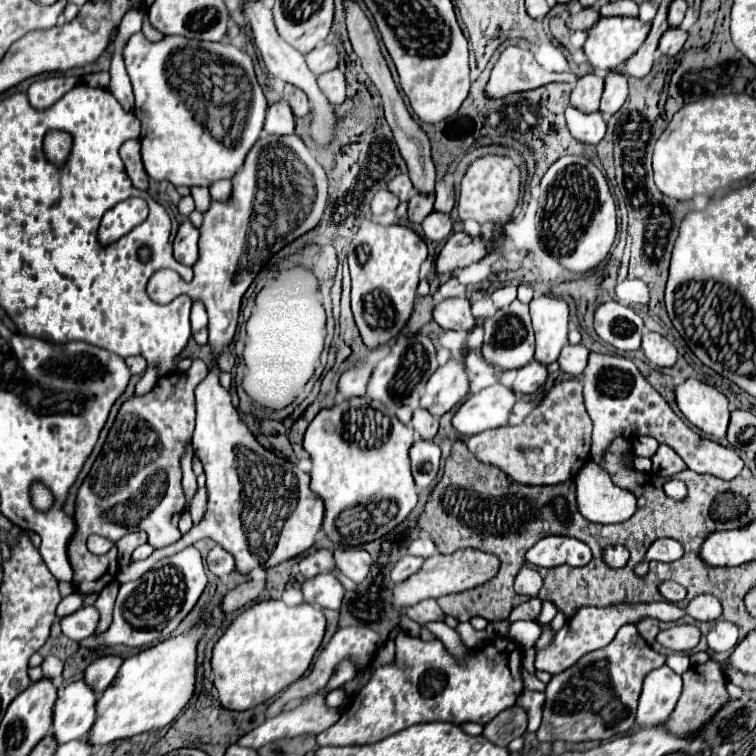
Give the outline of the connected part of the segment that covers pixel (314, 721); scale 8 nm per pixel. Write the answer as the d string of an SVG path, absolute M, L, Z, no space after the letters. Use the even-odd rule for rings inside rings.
M323 692L311 694L305 704L281 712L275 718L265 720L261 726L257 726L253 732L245 734L237 744L249 746L259 750L261 746L283 740L283 738L297 738L297 736L317 736L329 726L333 726L340 718L338 709L325 706Z

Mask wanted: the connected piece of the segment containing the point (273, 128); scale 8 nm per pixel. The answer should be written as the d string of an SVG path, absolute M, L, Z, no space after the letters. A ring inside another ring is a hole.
M279 100L273 106L269 106L263 132L275 134L275 136L285 136L285 134L293 134L293 130L295 130L295 116L293 116L289 104L285 100Z

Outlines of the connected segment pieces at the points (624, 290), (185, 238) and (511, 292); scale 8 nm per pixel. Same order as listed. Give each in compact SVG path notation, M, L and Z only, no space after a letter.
M629 280L617 286L615 294L621 304L647 304L649 300L649 290L641 280Z
M185 220L179 226L179 232L173 242L175 258L187 266L193 266L193 262L197 260L197 240L199 240L199 230L189 220Z
M509 284L509 286L505 286L505 288L495 290L495 292L491 294L491 300L493 300L495 308L505 308L505 306L509 306L509 304L515 300L515 296L517 296L517 286L515 286L515 284Z

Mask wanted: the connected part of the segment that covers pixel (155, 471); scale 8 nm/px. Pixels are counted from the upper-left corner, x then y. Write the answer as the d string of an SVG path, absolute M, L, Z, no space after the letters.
M195 358L187 372L177 370L169 376L165 374L157 380L151 392L143 396L133 394L121 404L101 456L79 486L75 498L73 520L77 524L67 546L67 558L73 568L73 586L83 596L83 606L93 606L101 588L113 582L117 572L117 548L113 546L103 556L91 554L85 546L91 534L117 542L129 532L145 530L147 534L157 534L157 548L179 540L181 532L177 522L185 508L185 496L181 490L181 456L191 444L195 426L193 390L205 374L207 364Z

